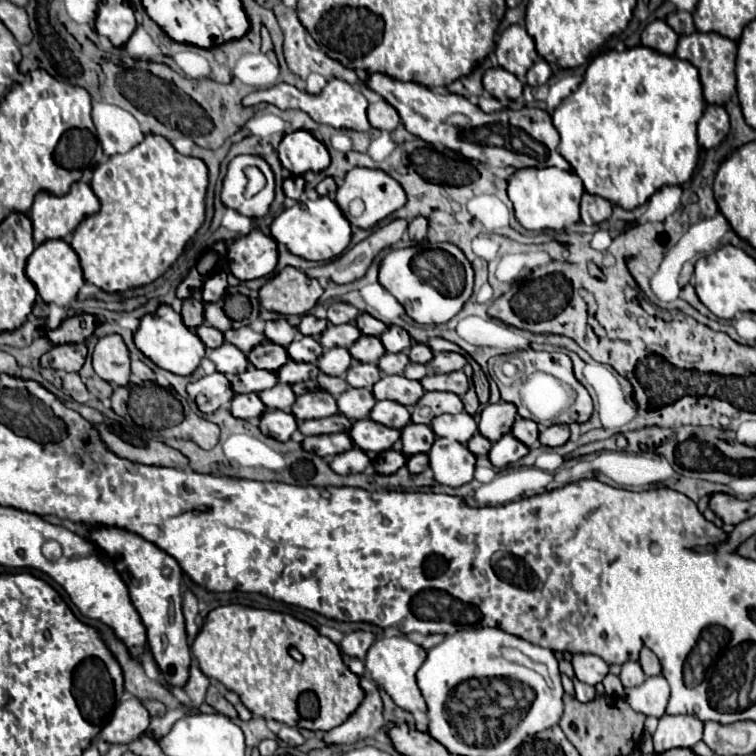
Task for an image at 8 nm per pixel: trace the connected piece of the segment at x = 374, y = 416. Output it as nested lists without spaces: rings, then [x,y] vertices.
[[[383,400],[383,402],[377,402],[369,414],[369,418],[373,422],[379,422],[383,426],[389,426],[389,428],[395,428],[395,430],[401,430],[405,428],[409,422],[411,422],[411,414],[409,410],[399,404],[399,402],[391,402],[391,400]]]

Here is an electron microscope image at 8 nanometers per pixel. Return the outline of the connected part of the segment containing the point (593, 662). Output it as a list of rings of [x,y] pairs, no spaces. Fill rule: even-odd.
[[[591,654],[573,656],[573,668],[575,668],[577,680],[591,684],[591,686],[599,684],[609,674],[609,666],[605,664],[605,660],[599,656],[591,656]]]

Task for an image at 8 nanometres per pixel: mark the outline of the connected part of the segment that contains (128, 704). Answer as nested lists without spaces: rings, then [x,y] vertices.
[[[121,700],[115,708],[111,720],[103,726],[101,738],[107,744],[127,744],[135,738],[139,738],[149,726],[149,712],[145,706],[137,700]]]

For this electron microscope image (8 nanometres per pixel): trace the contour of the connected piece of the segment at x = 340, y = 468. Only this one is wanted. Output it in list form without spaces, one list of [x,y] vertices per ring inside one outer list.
[[[353,446],[351,450],[345,450],[345,452],[337,454],[337,456],[333,456],[329,466],[337,474],[357,474],[357,472],[363,472],[369,464],[371,464],[369,456],[363,450]]]

